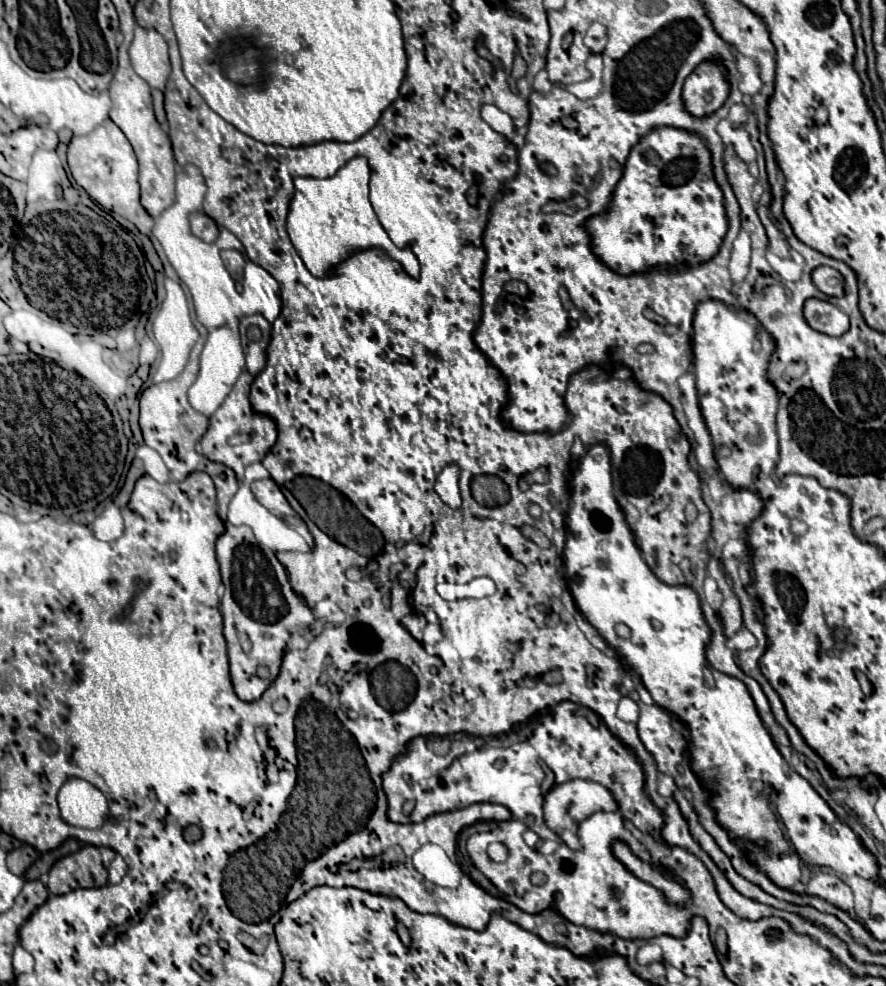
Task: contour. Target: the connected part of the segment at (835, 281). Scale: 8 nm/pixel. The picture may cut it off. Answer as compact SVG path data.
M822 266L822 268L816 268L814 274L814 284L818 290L822 290L826 296L836 296L840 298L844 294L844 284L840 282L840 274L838 270L832 270L828 266Z

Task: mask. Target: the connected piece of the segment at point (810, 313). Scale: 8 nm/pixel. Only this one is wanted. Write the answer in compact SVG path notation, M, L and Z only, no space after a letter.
M810 298L804 304L804 316L814 330L824 332L828 336L842 336L850 330L850 318L830 302Z

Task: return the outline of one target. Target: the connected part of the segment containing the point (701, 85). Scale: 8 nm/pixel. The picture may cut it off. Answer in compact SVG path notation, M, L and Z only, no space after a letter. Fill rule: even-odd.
M702 62L684 82L682 98L686 110L694 116L716 112L730 94L728 70L718 62Z

